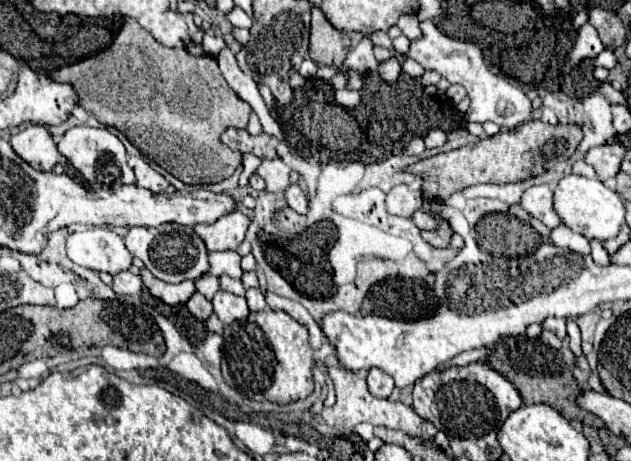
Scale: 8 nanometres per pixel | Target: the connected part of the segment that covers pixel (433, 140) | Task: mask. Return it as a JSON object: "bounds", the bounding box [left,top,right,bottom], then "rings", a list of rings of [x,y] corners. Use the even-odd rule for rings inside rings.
{"bounds":[425,130,447,148],"rings":[[[431,130],[427,136],[425,136],[425,146],[427,148],[437,148],[437,146],[443,146],[447,142],[447,134],[443,130]]]}

